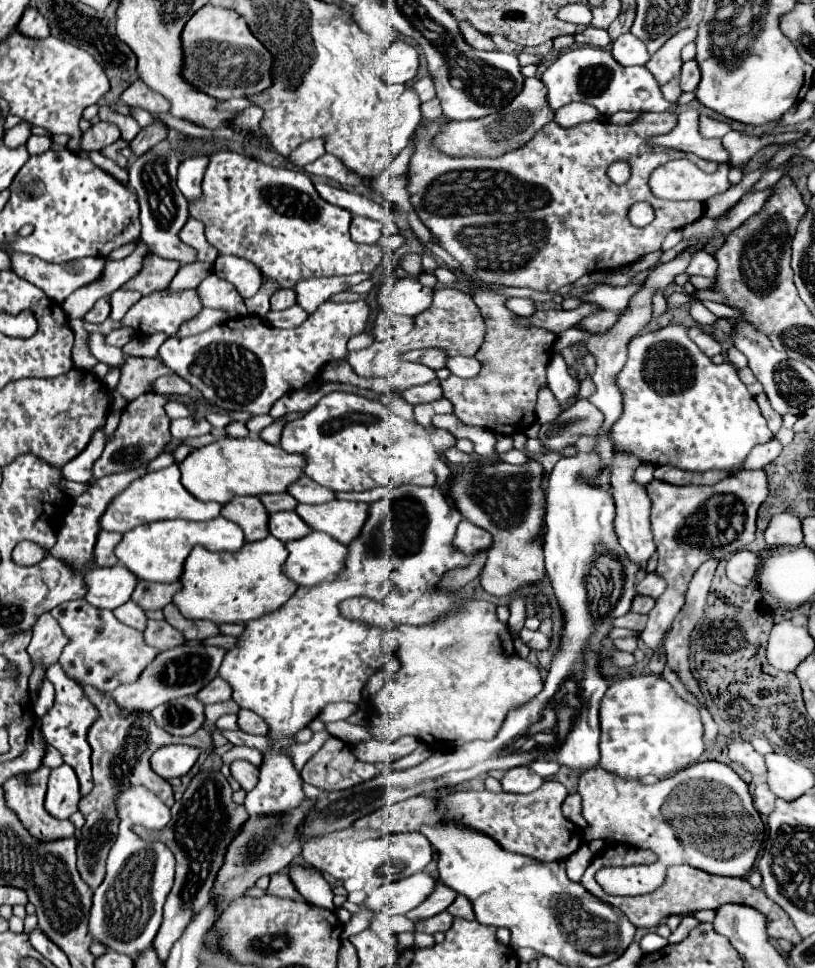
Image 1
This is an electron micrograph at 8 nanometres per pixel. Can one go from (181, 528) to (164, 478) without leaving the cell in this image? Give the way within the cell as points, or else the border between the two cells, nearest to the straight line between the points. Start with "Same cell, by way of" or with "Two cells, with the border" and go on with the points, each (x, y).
Two cells, with the border (123, 534), (131, 531), (131, 529), (136, 529), (139, 525), (152, 523), (153, 521), (188, 519), (203, 522), (221, 516)

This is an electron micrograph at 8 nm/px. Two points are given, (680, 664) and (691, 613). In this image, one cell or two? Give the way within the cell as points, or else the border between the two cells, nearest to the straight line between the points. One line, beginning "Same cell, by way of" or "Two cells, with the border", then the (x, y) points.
Same cell, by way of (685, 639)

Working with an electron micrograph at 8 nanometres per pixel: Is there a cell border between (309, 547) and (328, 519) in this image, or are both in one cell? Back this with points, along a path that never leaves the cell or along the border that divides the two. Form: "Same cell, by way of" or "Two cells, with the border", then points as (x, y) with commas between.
Two cells, with the border (314, 530), (322, 531), (323, 533), (328, 533), (331, 537), (334, 537), (337, 541), (339, 541), (339, 543), (348, 546)

